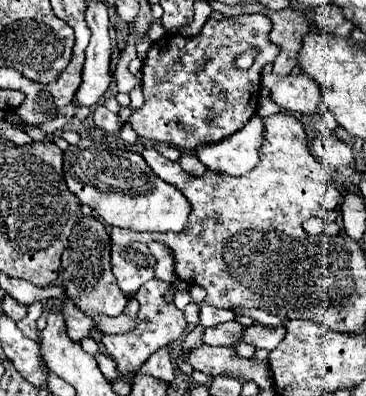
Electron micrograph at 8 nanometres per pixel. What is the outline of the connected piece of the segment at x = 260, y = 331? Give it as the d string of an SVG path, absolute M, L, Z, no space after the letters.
M254 323L254 325L242 329L242 335L240 335L240 341L238 343L248 343L248 345L254 345L256 349L272 351L272 349L278 347L278 343L284 339L284 335L286 335L286 329L284 327L268 329L264 325Z

